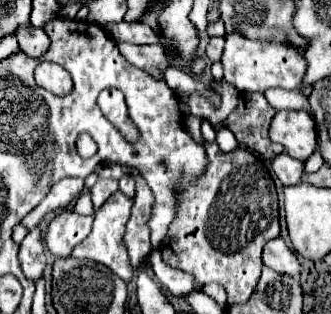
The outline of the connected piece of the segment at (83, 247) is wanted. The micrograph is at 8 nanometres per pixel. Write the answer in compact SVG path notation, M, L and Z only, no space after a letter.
M121 191L113 193L97 211L95 215L95 223L93 223L93 231L91 235L81 243L77 245L77 249L73 249L71 257L77 257L77 259L91 259L91 261L97 261L97 263L103 263L105 267L109 267L111 271L115 271L121 279L125 279L127 283L133 281L135 277L135 271L133 267L129 265L129 257L127 257L127 251L125 251L125 225L131 217L131 207L133 207L133 199L123 195Z

